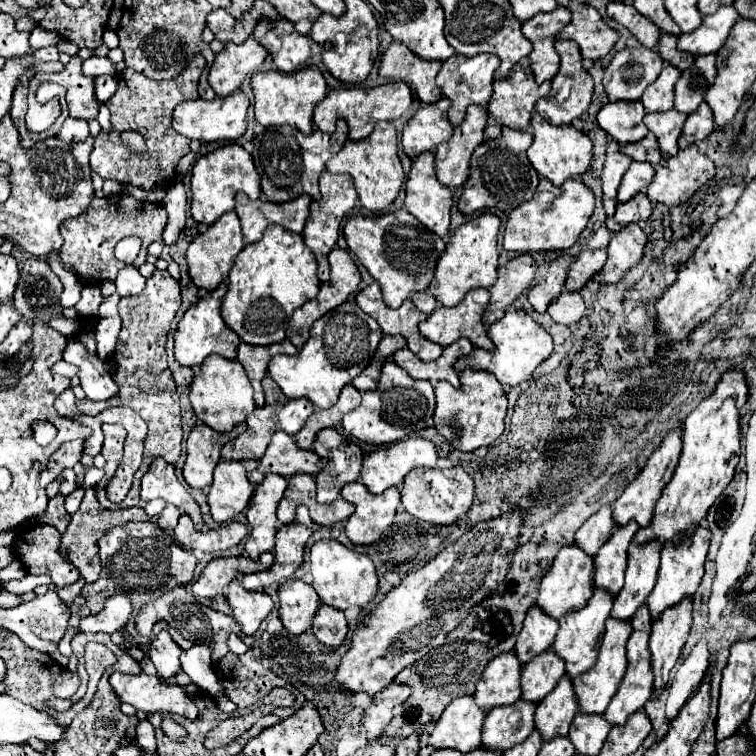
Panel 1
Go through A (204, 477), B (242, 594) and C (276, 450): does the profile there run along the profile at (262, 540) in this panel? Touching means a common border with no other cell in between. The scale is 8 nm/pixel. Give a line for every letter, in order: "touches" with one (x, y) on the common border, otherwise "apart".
A: apart
B: apart
C: touches (270, 472)

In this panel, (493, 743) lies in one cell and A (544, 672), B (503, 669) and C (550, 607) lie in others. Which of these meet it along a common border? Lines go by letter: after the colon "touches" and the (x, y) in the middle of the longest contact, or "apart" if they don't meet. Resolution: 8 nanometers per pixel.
A: touches (528, 701)
B: touches (503, 706)
C: apart

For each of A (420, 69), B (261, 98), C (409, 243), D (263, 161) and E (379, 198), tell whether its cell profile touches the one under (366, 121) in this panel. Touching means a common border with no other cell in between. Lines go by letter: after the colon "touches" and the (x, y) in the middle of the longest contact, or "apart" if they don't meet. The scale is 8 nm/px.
A: touches (403, 82)
B: touches (315, 106)
C: apart
D: touches (335, 127)
E: touches (372, 130)

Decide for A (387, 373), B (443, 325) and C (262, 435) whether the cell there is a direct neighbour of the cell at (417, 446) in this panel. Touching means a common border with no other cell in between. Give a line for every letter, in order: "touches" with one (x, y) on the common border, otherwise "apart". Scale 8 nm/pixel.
A: touches (400, 440)
B: apart
C: apart

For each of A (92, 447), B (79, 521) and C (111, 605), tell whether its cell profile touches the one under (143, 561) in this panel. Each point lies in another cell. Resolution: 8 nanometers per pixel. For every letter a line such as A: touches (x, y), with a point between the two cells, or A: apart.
A: apart
B: touches (102, 536)
C: touches (118, 593)

